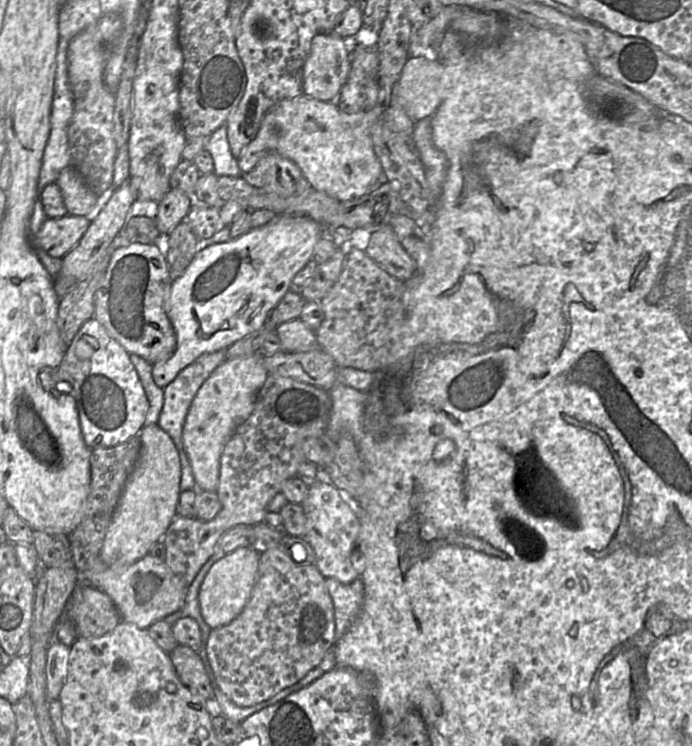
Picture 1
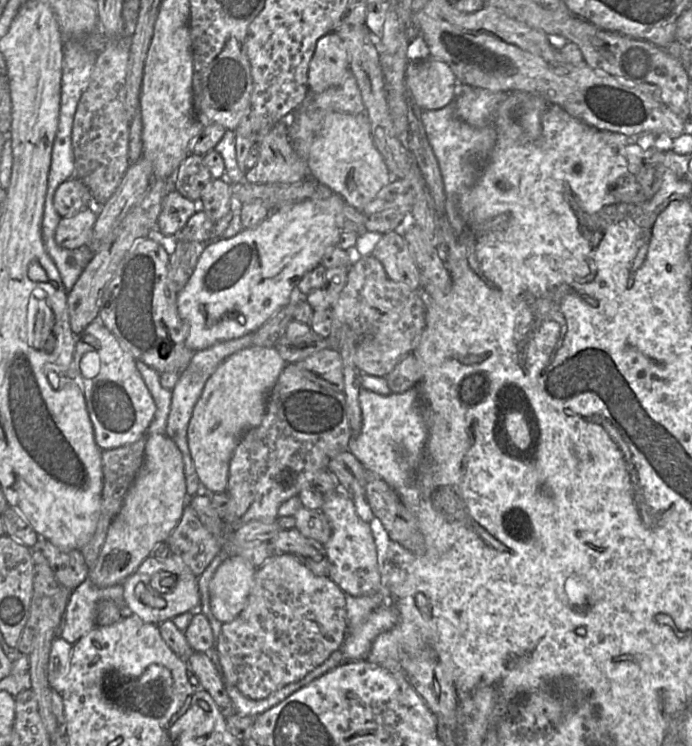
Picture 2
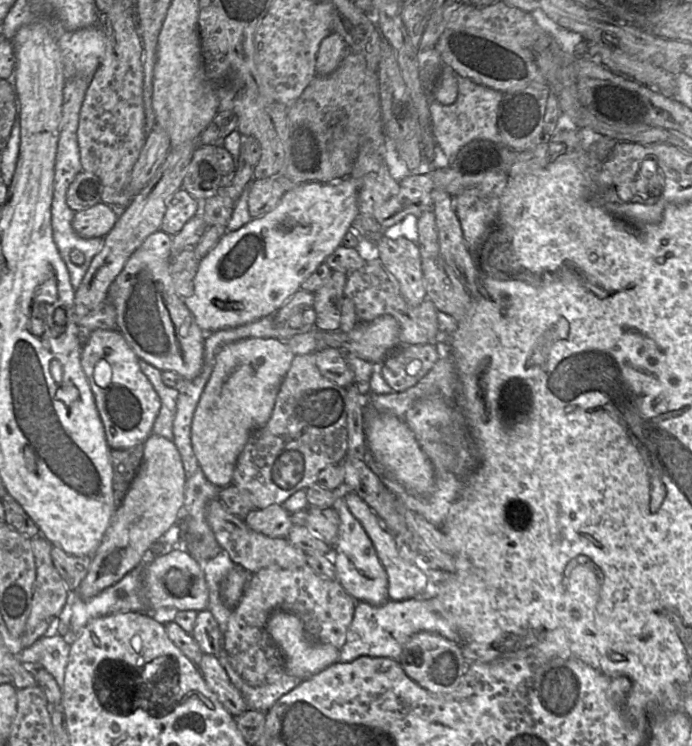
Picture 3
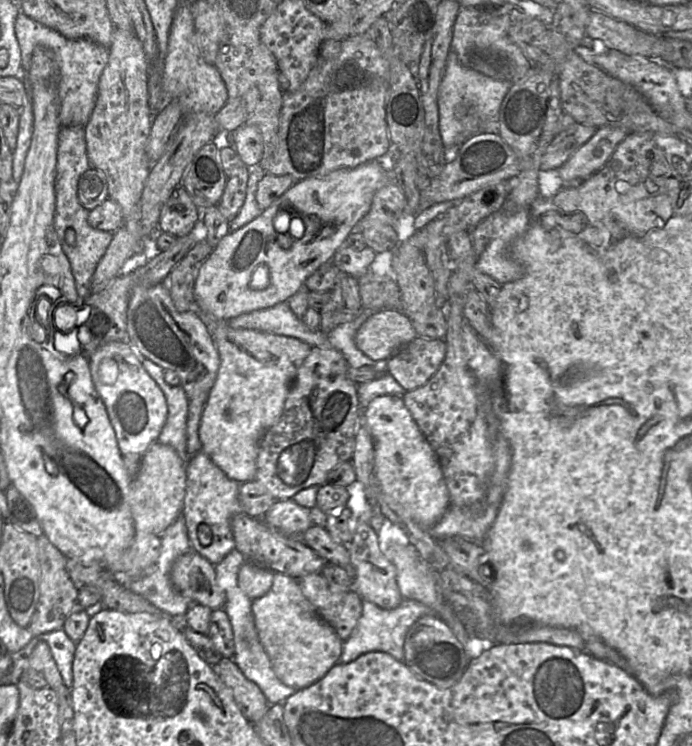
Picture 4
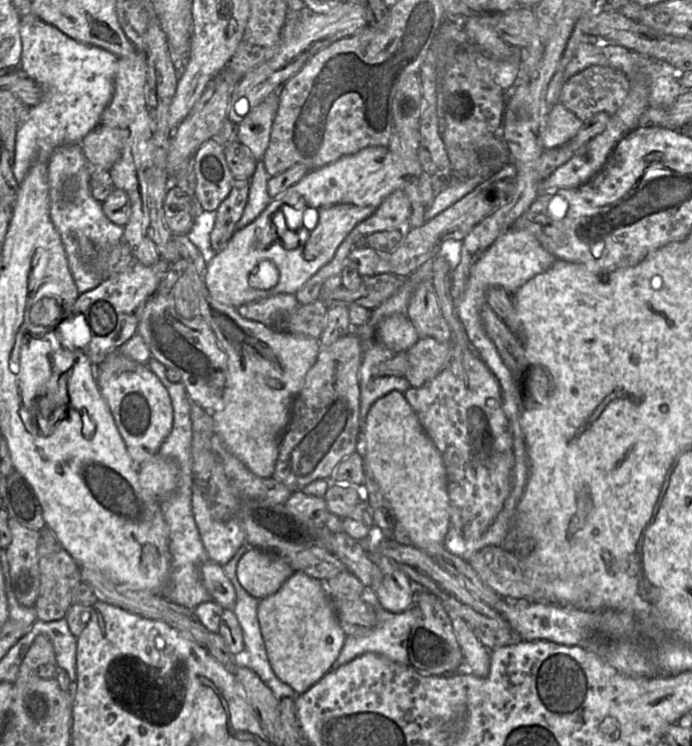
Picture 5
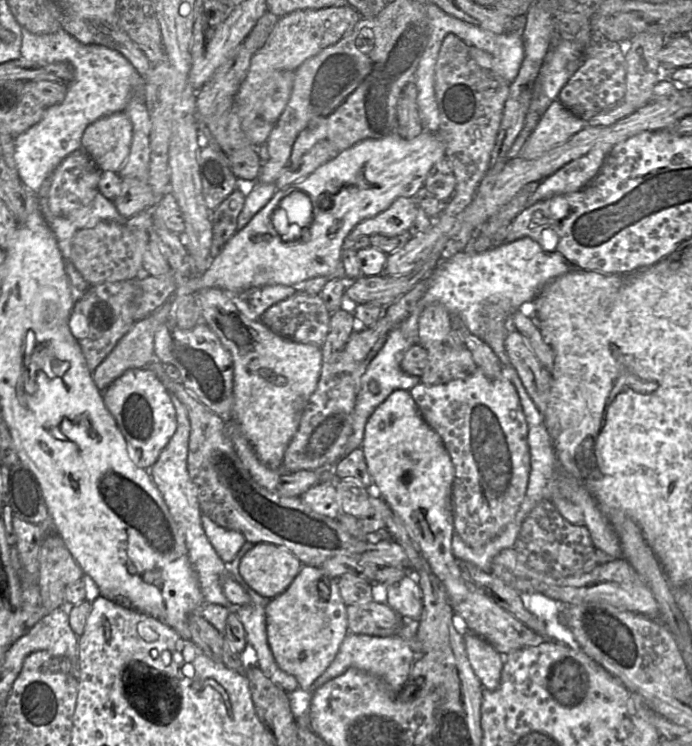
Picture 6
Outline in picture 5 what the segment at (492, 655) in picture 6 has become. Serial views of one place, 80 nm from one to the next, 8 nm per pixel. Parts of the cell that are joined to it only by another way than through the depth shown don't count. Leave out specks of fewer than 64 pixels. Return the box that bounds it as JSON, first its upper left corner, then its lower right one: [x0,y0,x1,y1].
[442,602,490,677]

